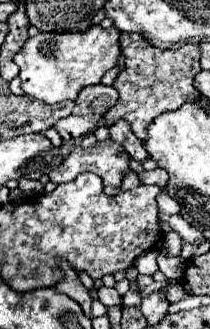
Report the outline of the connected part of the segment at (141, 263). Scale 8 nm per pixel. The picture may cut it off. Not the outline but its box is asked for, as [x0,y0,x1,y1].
[134,249,158,275]

